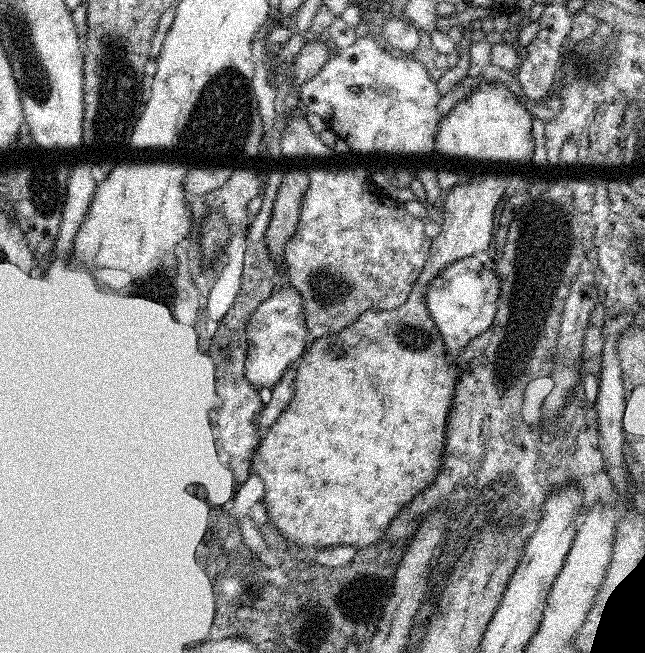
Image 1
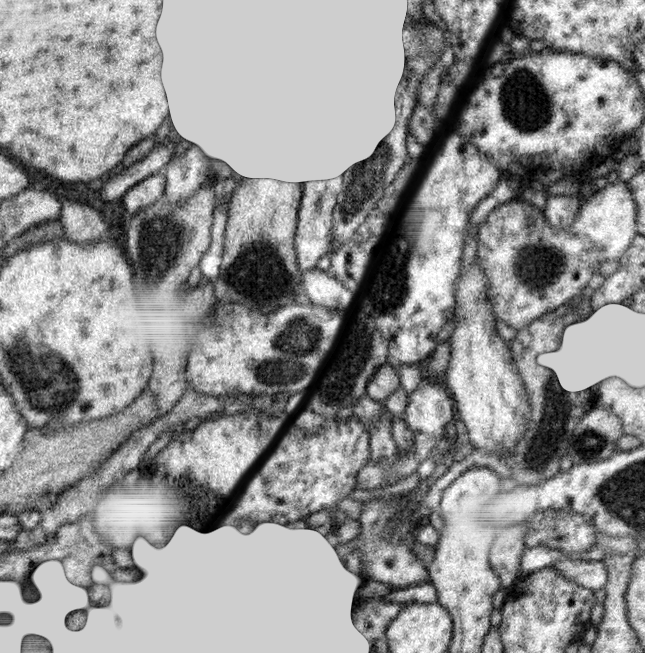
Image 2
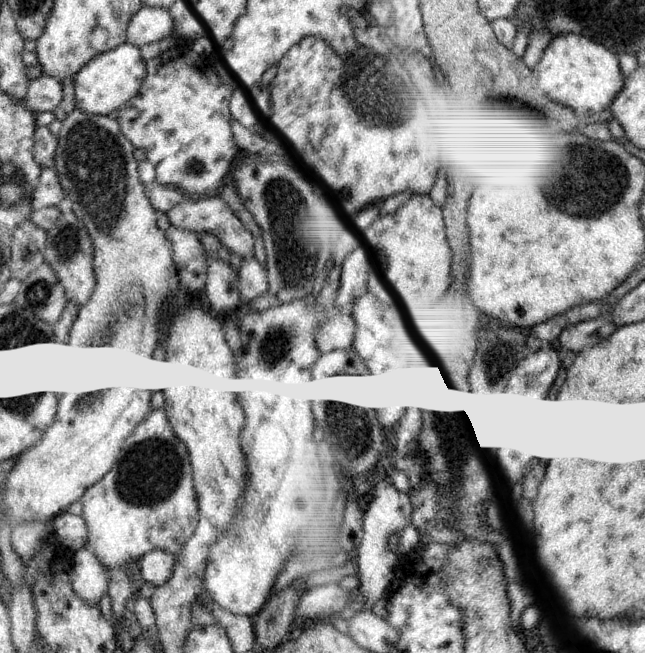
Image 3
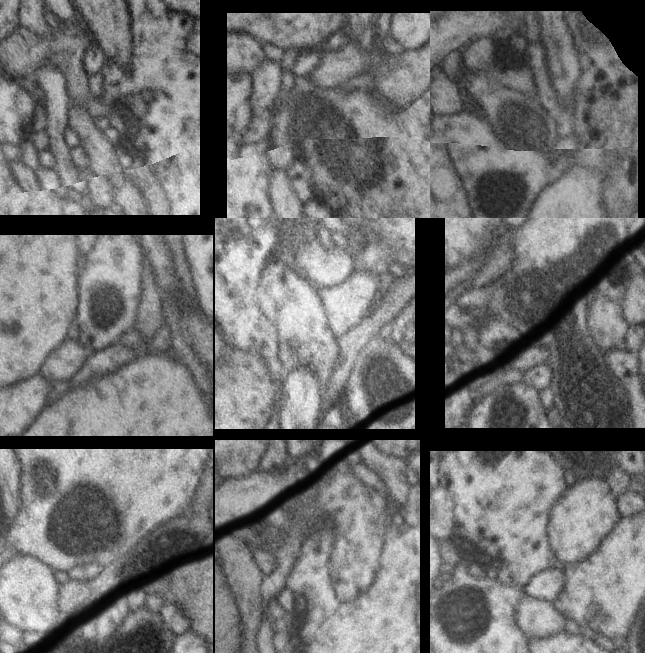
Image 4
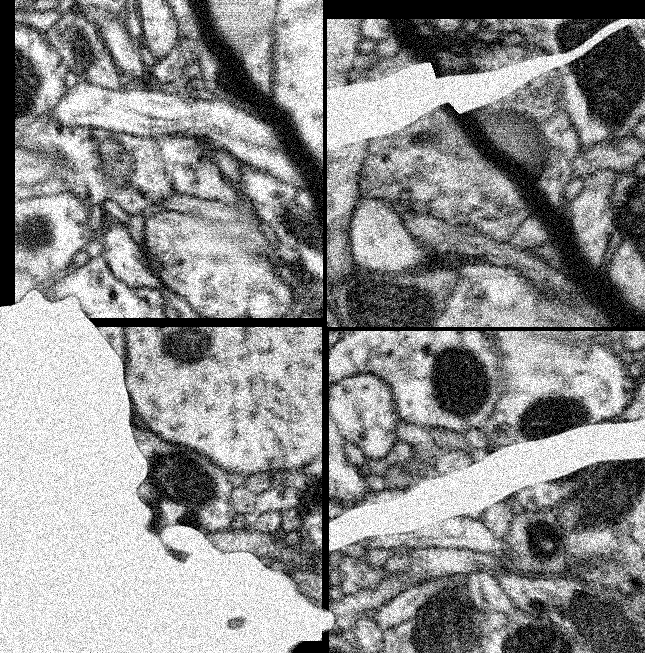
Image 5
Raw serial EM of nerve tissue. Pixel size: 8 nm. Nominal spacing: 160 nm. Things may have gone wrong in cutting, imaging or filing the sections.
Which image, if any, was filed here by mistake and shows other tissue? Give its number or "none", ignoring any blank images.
1

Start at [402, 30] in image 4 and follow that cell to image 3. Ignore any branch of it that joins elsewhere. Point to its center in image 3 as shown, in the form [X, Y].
[207, 650]

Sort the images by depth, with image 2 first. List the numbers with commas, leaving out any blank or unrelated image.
2, 3, 4, 5

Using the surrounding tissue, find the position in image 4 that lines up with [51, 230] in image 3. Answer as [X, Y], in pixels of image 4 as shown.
[625, 334]

